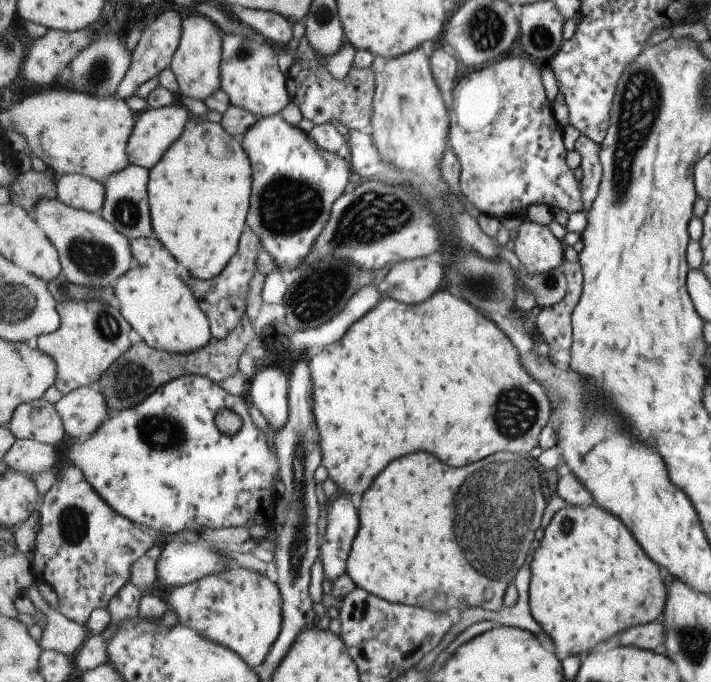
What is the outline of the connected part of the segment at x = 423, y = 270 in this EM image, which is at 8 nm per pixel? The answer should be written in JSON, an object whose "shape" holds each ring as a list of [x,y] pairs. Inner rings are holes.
{"shape":[[[427,257],[404,260],[393,265],[378,287],[383,296],[395,296],[405,304],[419,304],[443,286],[443,268]]]}

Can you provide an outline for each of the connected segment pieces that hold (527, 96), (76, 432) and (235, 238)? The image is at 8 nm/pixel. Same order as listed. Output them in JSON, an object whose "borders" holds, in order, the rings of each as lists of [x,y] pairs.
{"borders":[[[[515,56],[515,60],[505,58],[483,69],[463,70],[448,102],[449,146],[462,164],[460,192],[479,212],[499,219],[505,214],[525,214],[533,204],[546,204],[569,214],[585,211],[582,181],[567,166],[570,158],[563,144],[563,130],[555,120],[552,101],[545,98],[541,70],[531,58]]],[[[87,385],[63,395],[55,403],[70,440],[85,442],[101,428],[110,412],[107,398],[97,386]]],[[[192,115],[183,134],[164,152],[161,162],[150,172],[149,201],[155,237],[199,280],[217,278],[237,254],[250,212],[254,168],[242,141],[231,136],[221,122],[209,122],[204,116]]]]}

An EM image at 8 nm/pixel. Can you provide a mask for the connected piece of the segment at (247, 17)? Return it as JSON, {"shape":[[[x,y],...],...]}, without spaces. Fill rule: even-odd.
{"shape":[[[241,10],[241,20],[261,34],[267,36],[267,40],[275,46],[284,46],[293,40],[293,22],[281,16],[262,10]]]}

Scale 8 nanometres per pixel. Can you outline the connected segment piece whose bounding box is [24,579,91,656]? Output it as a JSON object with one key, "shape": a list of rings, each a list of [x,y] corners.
{"shape":[[[37,579],[35,583],[31,584],[24,596],[33,602],[35,611],[42,612],[46,617],[46,625],[41,640],[39,640],[40,645],[43,650],[58,650],[69,656],[76,656],[87,638],[90,637],[91,630],[87,628],[87,624],[79,624],[79,622],[67,618],[57,608],[49,606],[37,589],[39,582]]]}

